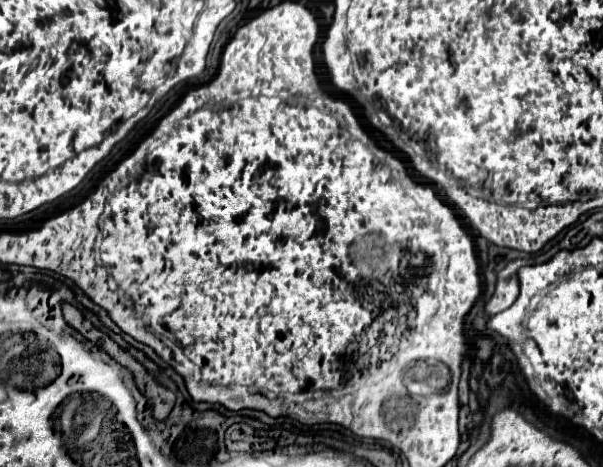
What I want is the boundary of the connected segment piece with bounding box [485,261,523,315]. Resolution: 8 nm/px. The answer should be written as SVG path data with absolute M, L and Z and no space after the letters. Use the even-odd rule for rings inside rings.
M511 261L499 275L497 275L497 287L493 297L487 301L485 311L487 315L497 315L499 311L507 309L513 305L519 293L519 281L517 281L517 271L523 267L523 261Z

